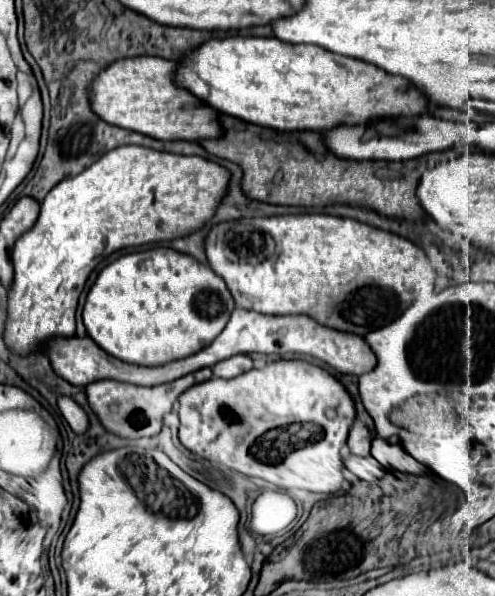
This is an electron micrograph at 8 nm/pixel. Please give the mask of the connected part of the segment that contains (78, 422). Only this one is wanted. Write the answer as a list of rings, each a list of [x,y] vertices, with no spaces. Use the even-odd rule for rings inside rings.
[[[60,396],[58,398],[58,408],[62,412],[62,416],[66,418],[66,422],[70,424],[70,428],[76,432],[76,434],[82,434],[86,428],[88,428],[88,418],[86,414],[82,412],[82,408],[68,396]]]

